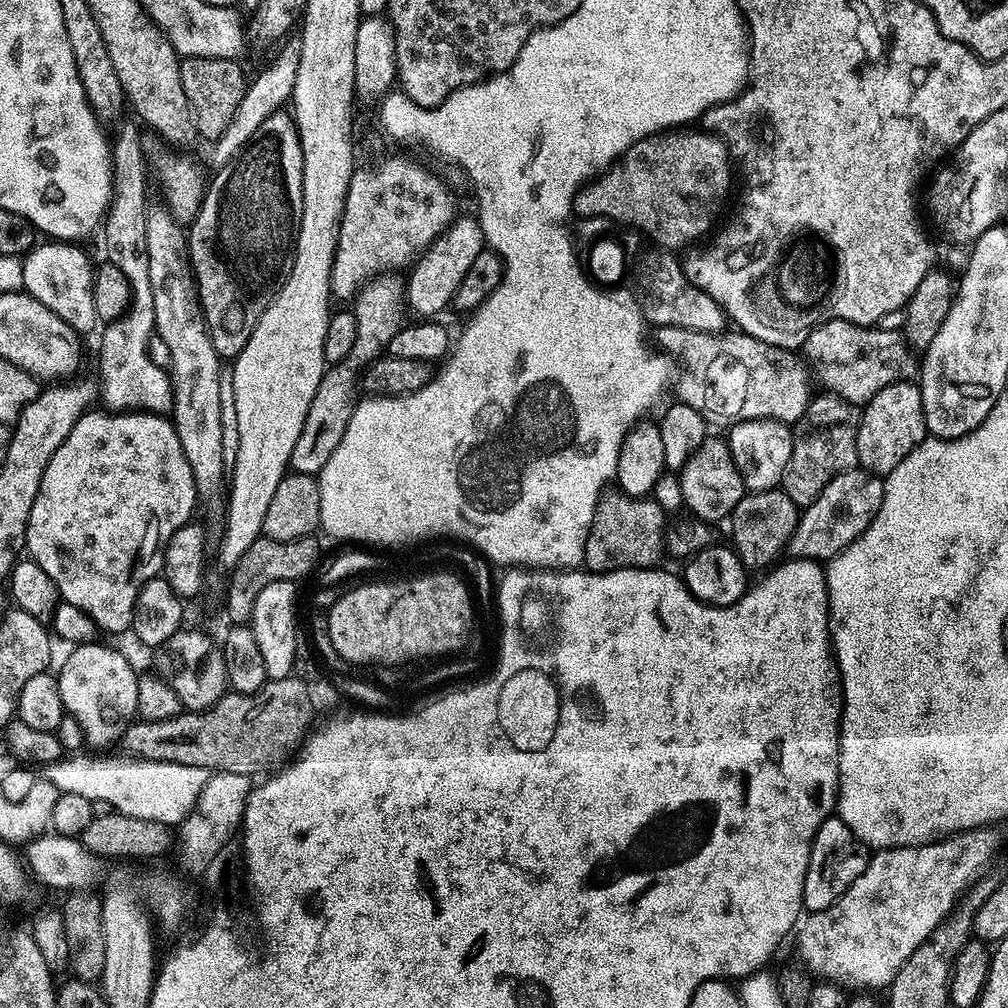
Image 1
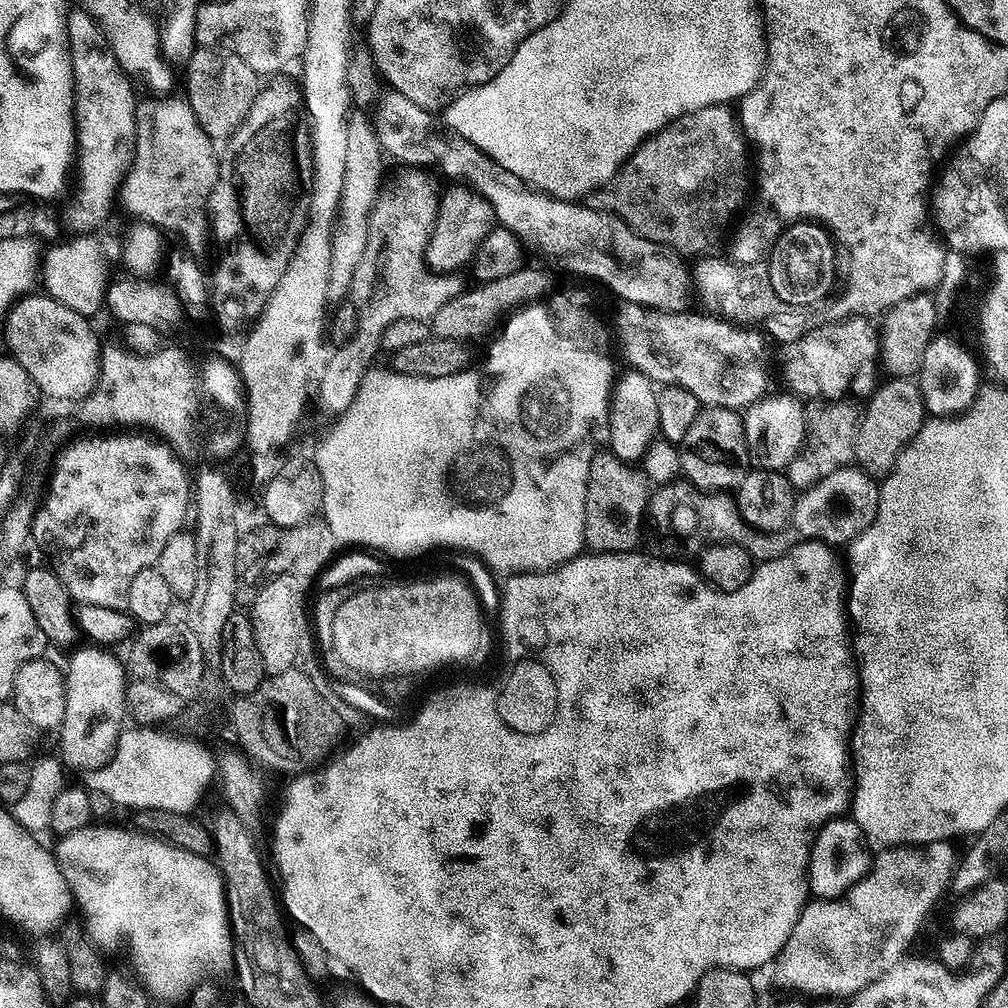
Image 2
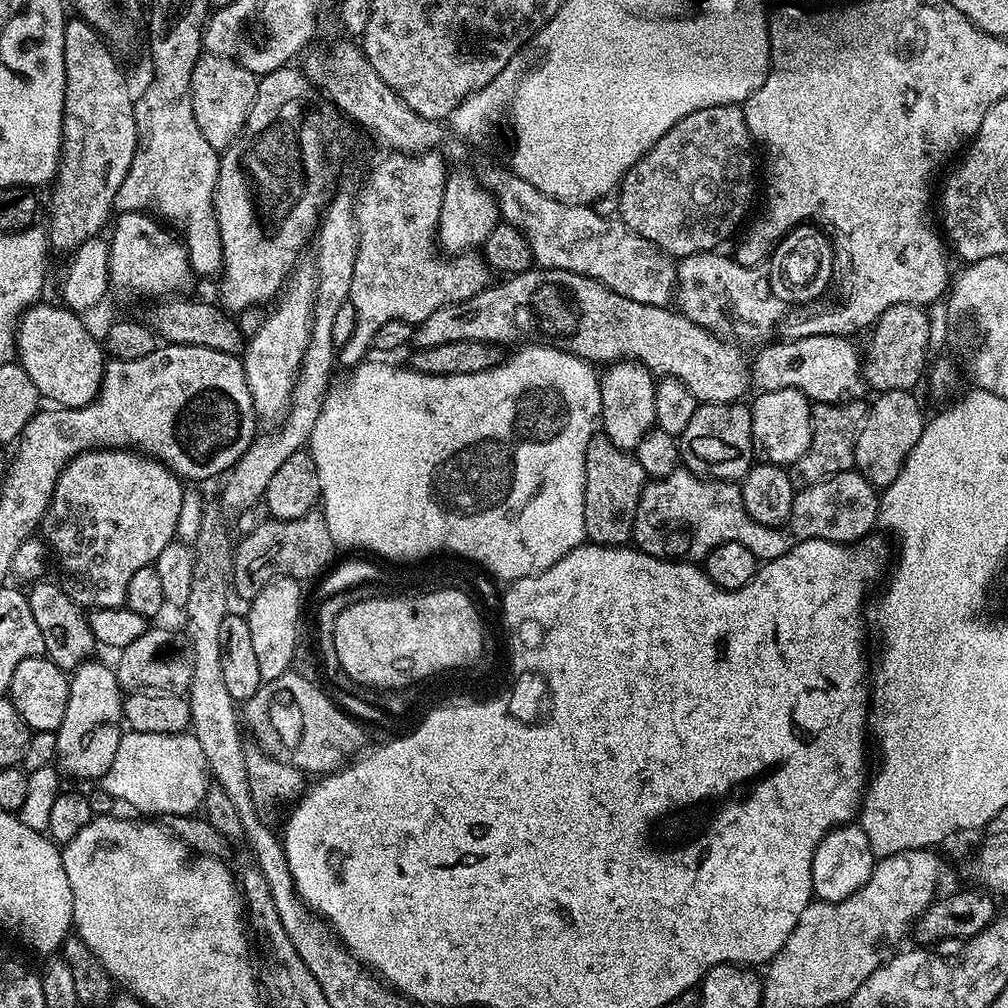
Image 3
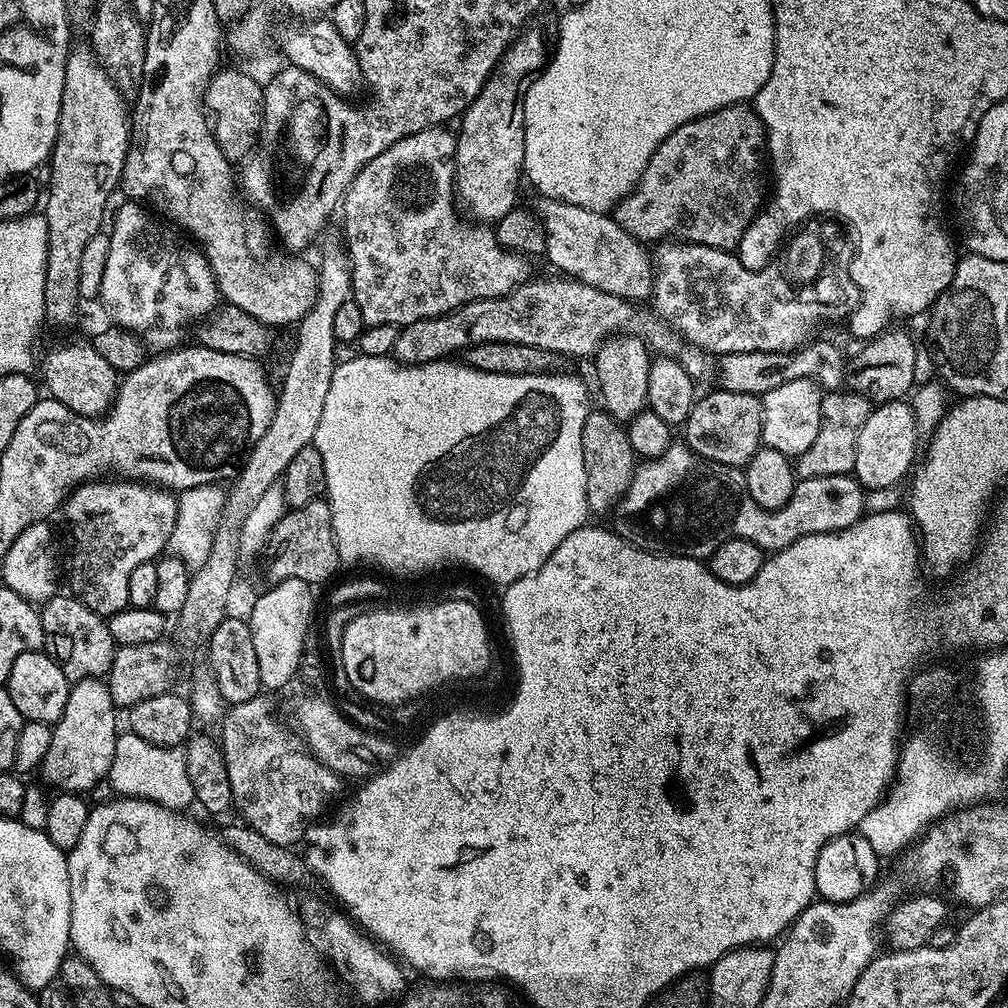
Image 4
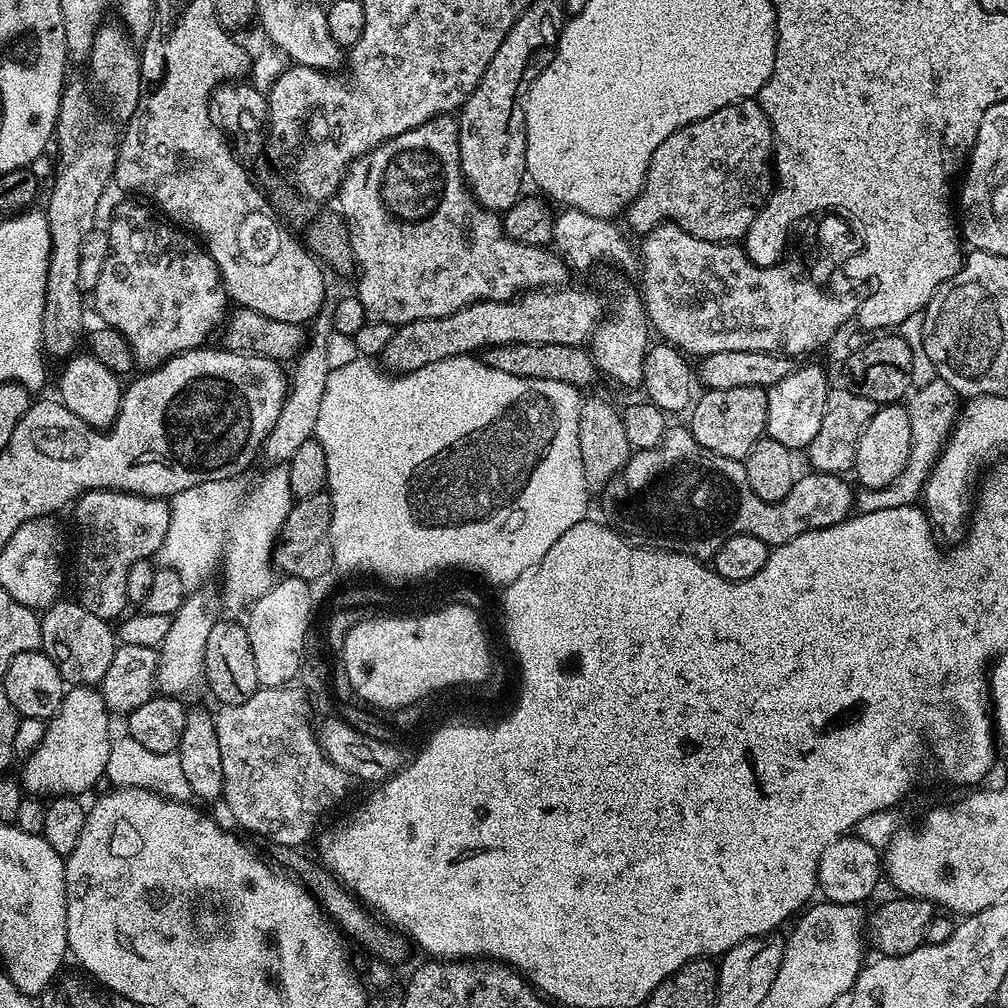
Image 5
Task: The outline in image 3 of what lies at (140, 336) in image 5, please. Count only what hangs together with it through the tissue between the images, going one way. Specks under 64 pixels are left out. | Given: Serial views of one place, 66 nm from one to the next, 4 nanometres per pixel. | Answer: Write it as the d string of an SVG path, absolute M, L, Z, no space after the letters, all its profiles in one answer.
M120 212L115 220L111 225L112 236L110 235L108 246L108 278L111 287L125 288L126 291L137 292L140 296L156 296L154 298L183 293L184 283L194 276L188 250L183 243L159 219L151 215Z

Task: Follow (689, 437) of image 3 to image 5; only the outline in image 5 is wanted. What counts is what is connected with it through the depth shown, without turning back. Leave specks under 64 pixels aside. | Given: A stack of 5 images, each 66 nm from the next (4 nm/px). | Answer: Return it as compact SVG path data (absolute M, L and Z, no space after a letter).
M734 386L731 390L710 388L701 393L690 408L690 431L693 438L707 452L743 462L752 447L765 435L768 426L767 391L758 386Z

